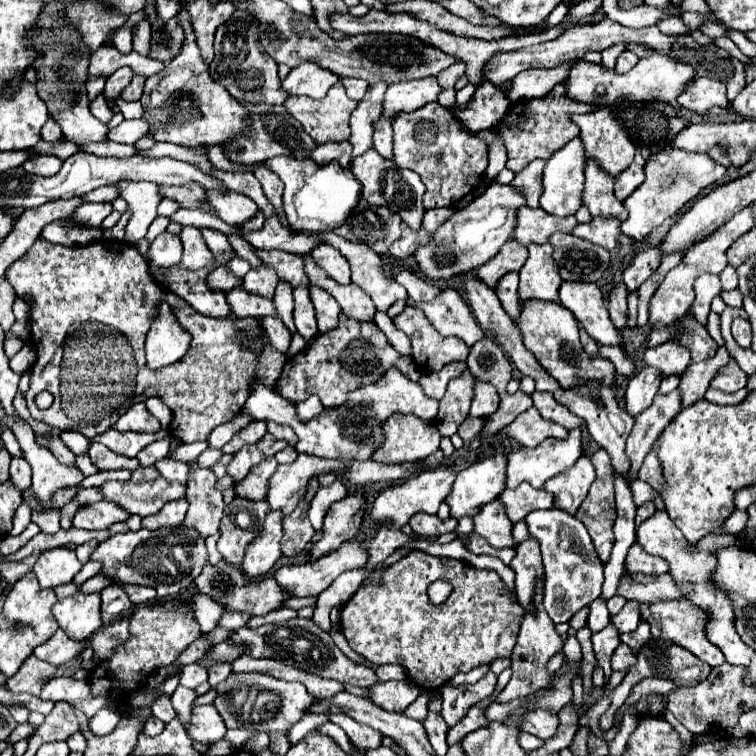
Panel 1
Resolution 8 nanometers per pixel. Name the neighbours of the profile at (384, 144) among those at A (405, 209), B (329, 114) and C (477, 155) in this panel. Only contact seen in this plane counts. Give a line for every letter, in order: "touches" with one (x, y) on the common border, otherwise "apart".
A: touches (380, 154)
B: apart
C: touches (392, 139)

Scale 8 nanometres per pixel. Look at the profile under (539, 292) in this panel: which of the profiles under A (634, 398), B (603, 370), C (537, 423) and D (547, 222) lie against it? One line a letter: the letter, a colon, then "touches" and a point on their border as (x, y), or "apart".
A: apart
B: touches (540, 299)
C: apart
D: touches (537, 243)

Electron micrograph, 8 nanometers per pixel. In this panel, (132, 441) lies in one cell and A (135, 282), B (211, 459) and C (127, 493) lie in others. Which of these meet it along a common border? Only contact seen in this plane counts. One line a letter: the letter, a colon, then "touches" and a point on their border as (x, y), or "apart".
A: touches (102, 433)
B: apart
C: apart

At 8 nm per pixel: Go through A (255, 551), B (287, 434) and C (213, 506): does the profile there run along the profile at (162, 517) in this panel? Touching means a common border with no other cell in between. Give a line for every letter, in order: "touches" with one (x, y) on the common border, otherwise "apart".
A: apart
B: apart
C: touches (186, 510)

